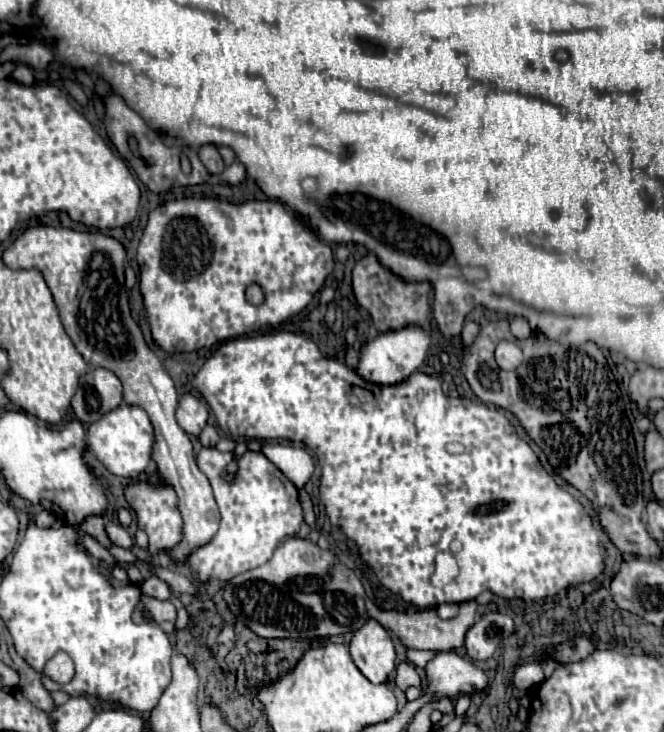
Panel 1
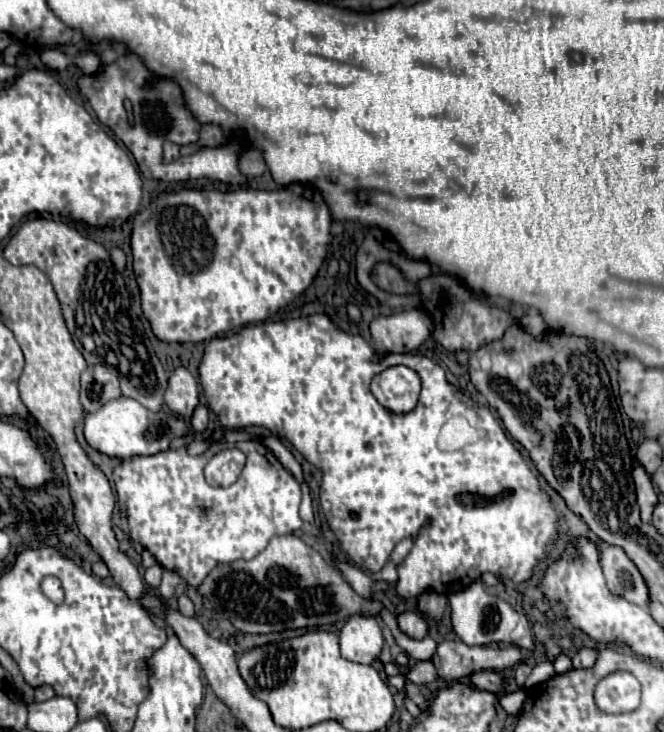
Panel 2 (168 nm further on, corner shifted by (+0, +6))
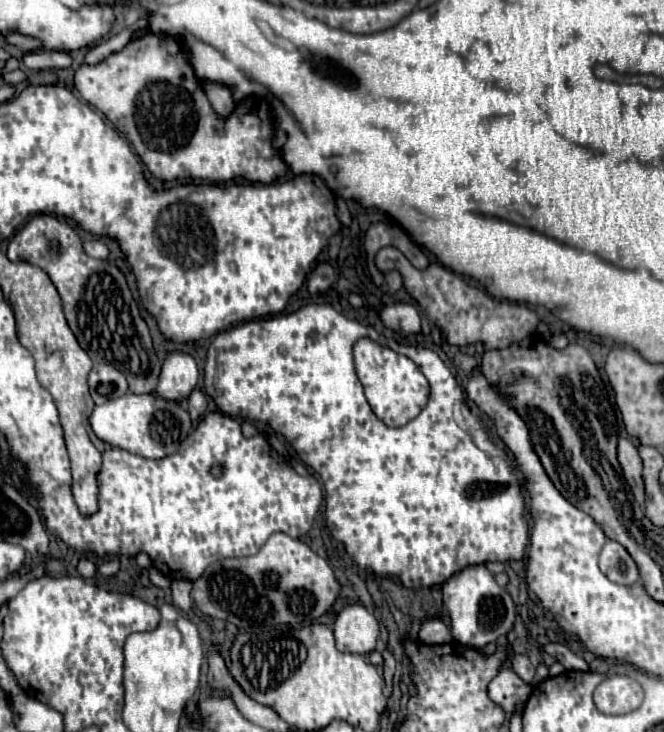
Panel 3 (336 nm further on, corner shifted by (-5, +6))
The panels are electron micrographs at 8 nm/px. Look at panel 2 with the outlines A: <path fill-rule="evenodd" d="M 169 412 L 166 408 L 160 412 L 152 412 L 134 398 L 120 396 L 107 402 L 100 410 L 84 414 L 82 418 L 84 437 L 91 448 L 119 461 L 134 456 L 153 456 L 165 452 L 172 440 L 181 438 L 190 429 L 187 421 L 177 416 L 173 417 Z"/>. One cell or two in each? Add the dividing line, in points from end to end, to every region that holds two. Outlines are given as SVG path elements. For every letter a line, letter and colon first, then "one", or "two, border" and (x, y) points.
A: one

